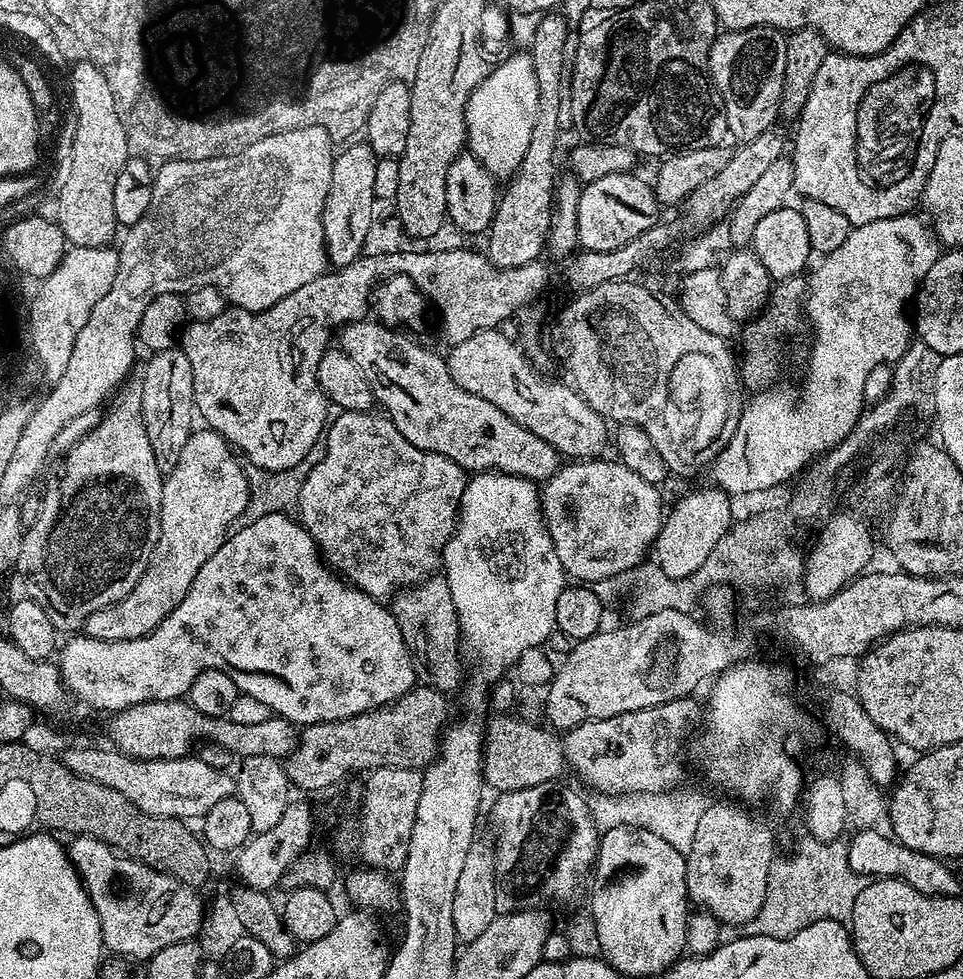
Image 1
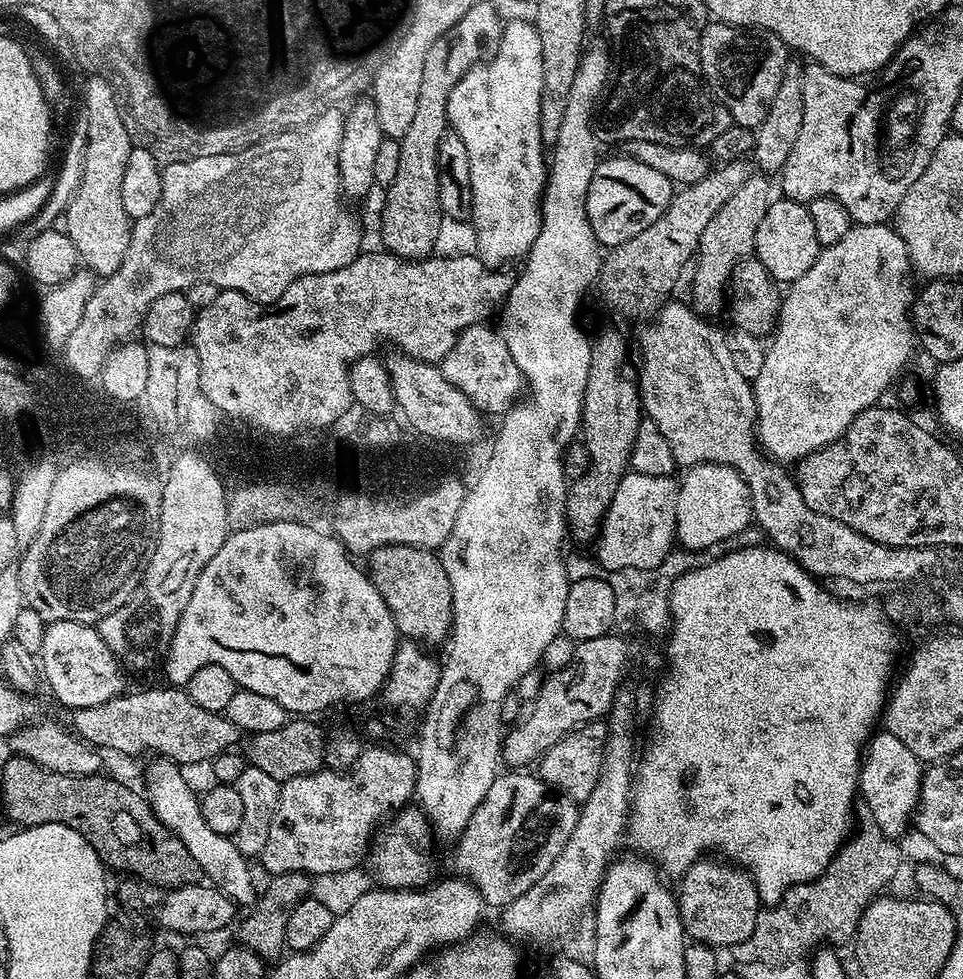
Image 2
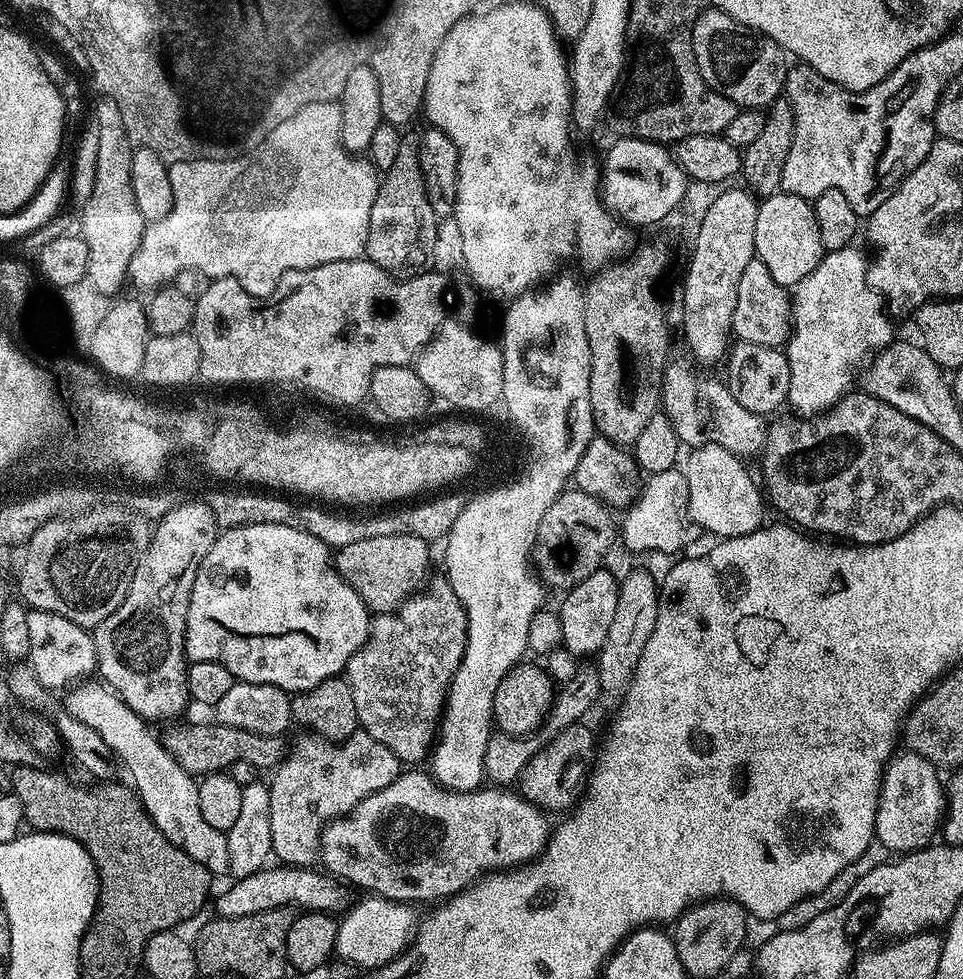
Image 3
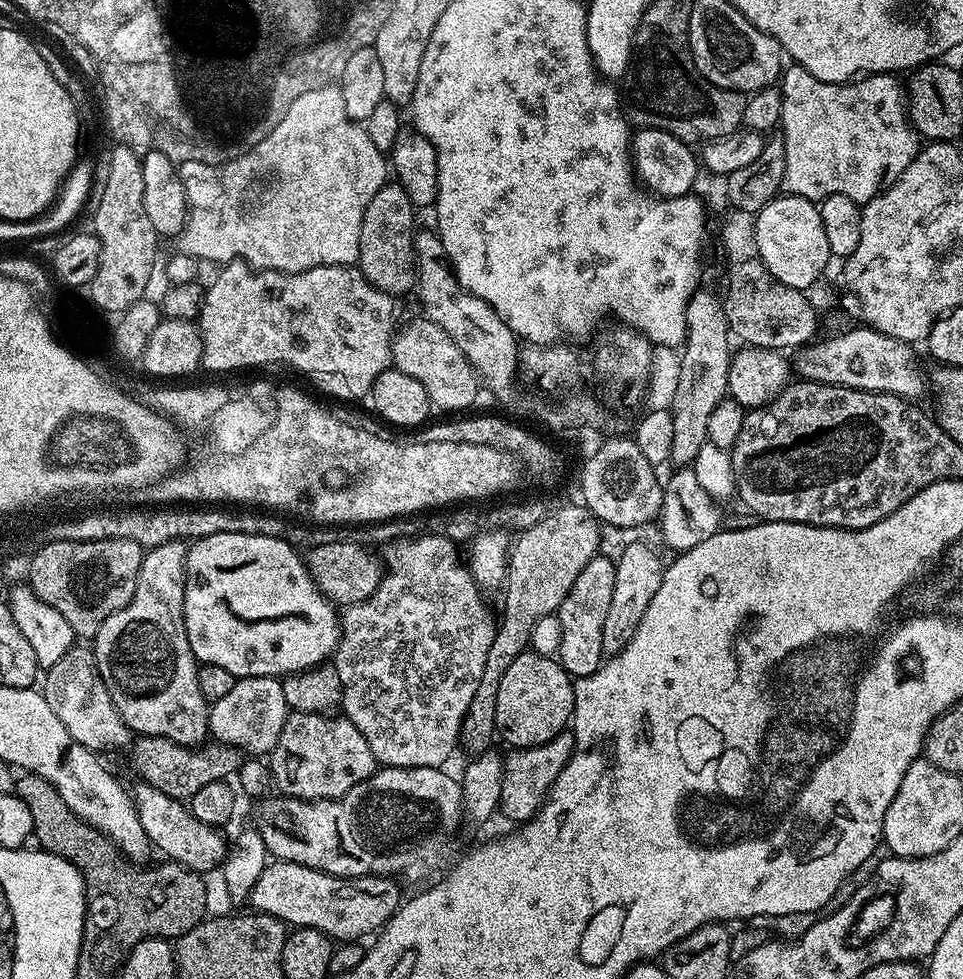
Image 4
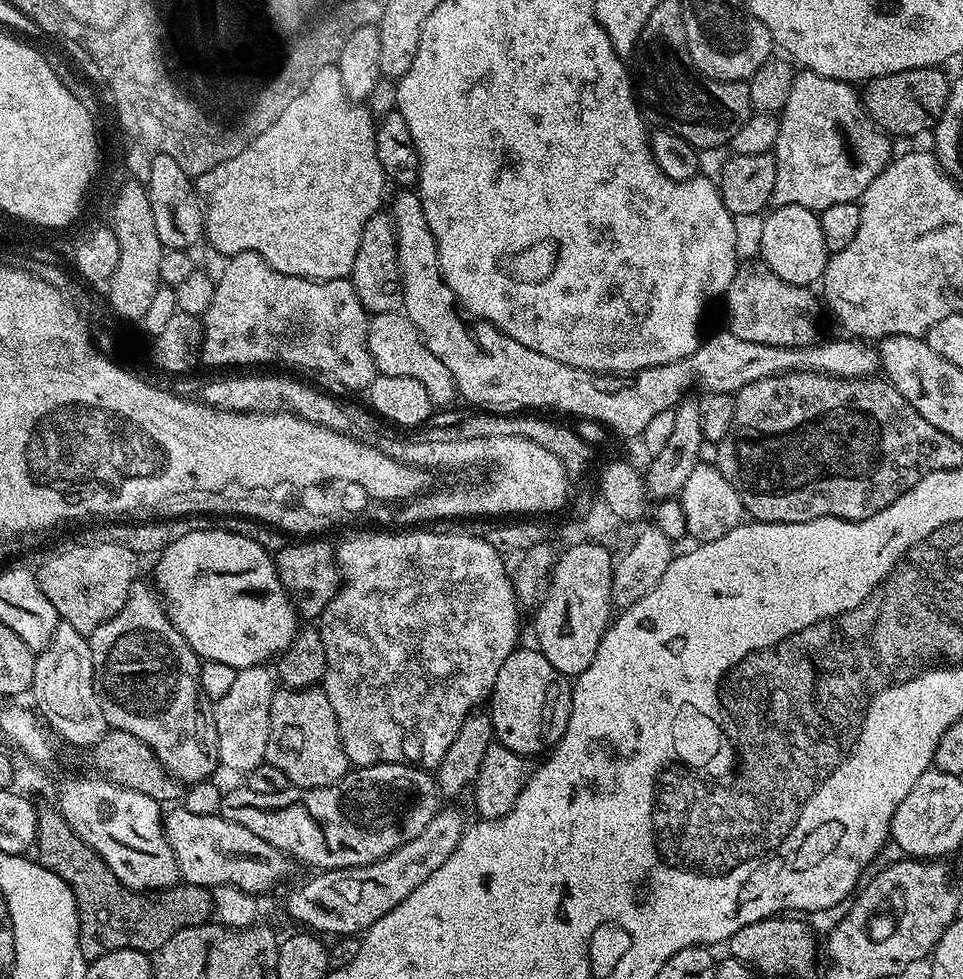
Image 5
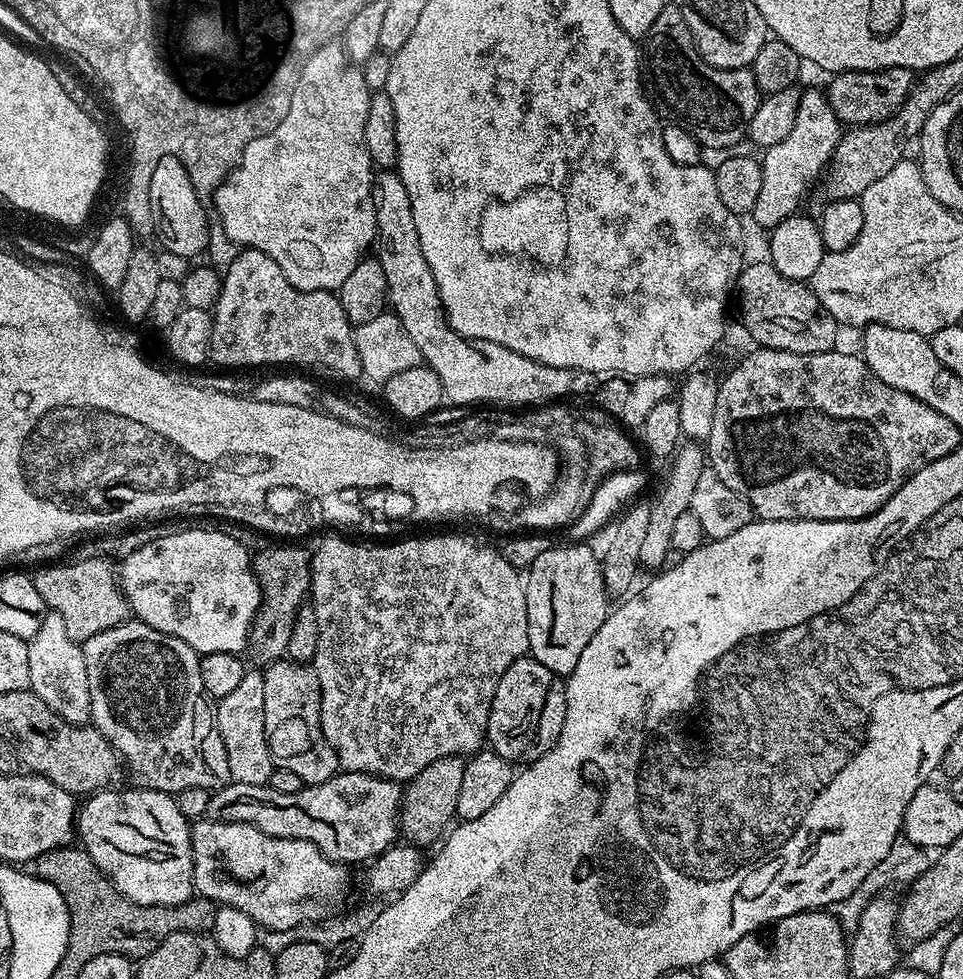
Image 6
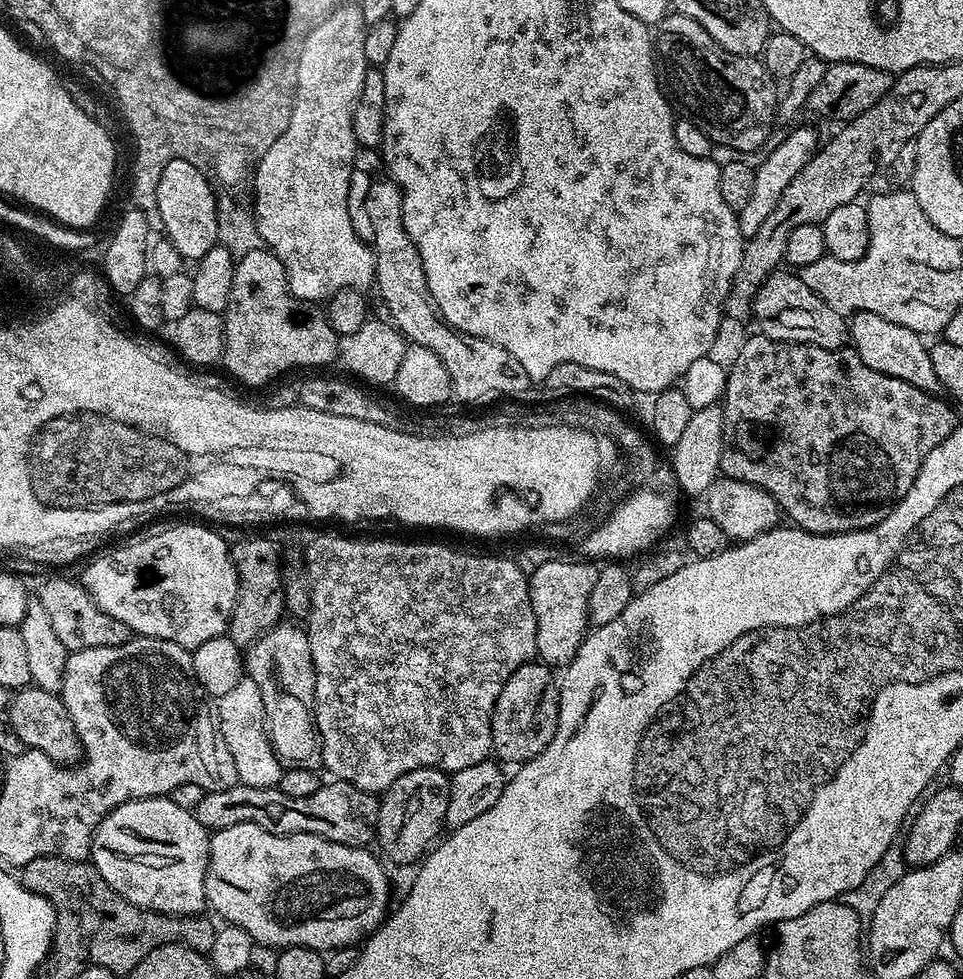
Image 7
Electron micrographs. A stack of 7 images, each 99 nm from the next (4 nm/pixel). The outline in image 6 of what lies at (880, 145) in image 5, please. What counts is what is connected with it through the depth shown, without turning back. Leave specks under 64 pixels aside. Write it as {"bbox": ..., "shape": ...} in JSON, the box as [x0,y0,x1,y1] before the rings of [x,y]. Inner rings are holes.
{"bbox":[750,91,842,230],"shape":[[[801,91],[798,102],[798,114],[794,118],[794,127],[790,134],[778,142],[778,146],[763,149],[760,165],[762,166],[762,190],[758,193],[758,202],[750,214],[760,228],[771,230],[788,216],[797,215],[804,195],[812,188],[816,179],[819,181],[831,165],[832,155],[842,135],[840,119],[834,114],[827,95],[823,91]]]}

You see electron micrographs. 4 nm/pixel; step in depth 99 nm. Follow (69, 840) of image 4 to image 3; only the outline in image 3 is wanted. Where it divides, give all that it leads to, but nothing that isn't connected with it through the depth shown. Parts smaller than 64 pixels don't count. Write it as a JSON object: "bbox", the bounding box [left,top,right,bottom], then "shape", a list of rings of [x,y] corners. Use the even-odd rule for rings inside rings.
{"bbox":[11,767,214,935],"shape":[[[17,767],[13,771],[16,773],[12,776],[11,791],[18,802],[22,802],[29,829],[60,832],[84,845],[96,867],[100,893],[108,896],[108,900],[104,900],[104,916],[108,916],[108,920],[124,920],[124,924],[128,924],[128,920],[144,920],[144,924],[148,924],[148,933],[152,935],[152,928],[159,932],[175,929],[175,924],[190,919],[207,902],[208,891],[214,880],[213,873],[208,872],[202,862],[194,862],[186,850],[174,846],[174,842],[164,837],[155,822],[149,820],[143,802],[127,783],[96,782],[93,788],[87,788],[84,784],[75,784],[70,777],[60,772],[47,772],[46,768]]]}

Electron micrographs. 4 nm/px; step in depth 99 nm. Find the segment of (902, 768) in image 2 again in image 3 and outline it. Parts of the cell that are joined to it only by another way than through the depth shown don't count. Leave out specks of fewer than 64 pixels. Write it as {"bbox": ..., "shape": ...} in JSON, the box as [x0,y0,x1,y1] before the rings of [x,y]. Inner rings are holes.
{"bbox":[875,750,947,854],"shape":[[[904,750],[893,755],[887,768],[884,769],[883,781],[880,784],[879,802],[876,804],[875,839],[877,843],[886,846],[890,852],[896,854],[919,851],[931,843],[934,832],[937,833],[941,827],[944,809],[947,805],[946,788],[943,779],[940,780],[938,775],[940,772],[936,765],[931,764],[929,760],[922,758],[916,752]]]}

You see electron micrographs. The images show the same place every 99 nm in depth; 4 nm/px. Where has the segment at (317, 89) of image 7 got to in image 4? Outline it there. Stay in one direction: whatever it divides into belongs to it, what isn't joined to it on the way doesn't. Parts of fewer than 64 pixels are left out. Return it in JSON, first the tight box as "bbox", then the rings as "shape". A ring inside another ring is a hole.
{"bbox":[178,84,390,272],"shape":[[[326,84],[316,90],[304,92],[300,98],[294,98],[282,122],[278,122],[274,130],[270,130],[270,134],[266,134],[266,138],[262,138],[258,146],[254,146],[249,152],[243,152],[238,158],[218,164],[185,160],[179,165],[179,170],[188,199],[188,220],[178,237],[179,251],[190,254],[197,260],[212,259],[221,266],[227,264],[229,260],[245,260],[251,268],[273,272],[305,272],[318,266],[355,265],[360,258],[358,242],[362,234],[362,214],[366,214],[370,198],[378,194],[378,190],[384,187],[390,176],[390,164],[385,153],[380,152],[378,146],[374,146],[374,142],[370,142],[370,134],[366,134],[363,123],[350,119],[346,114],[346,106],[336,84]]]}

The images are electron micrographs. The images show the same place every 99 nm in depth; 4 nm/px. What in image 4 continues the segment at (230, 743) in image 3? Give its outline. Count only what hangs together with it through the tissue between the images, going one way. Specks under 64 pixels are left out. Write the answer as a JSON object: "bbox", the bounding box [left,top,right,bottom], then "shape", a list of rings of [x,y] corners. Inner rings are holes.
{"bbox":[131,735,242,802],"shape":[[[137,735],[131,741],[132,768],[139,779],[145,784],[157,788],[170,798],[181,802],[191,801],[202,786],[210,782],[228,780],[242,763],[242,753],[239,748],[219,742],[205,742],[199,746],[189,746],[170,742],[170,738]]]}

